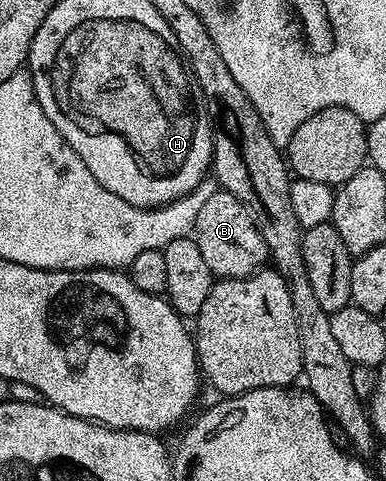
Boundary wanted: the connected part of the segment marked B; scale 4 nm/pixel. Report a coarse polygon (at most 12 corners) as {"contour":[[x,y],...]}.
{"contour":[[217,191],[193,236],[216,278],[268,264],[250,209]]}

